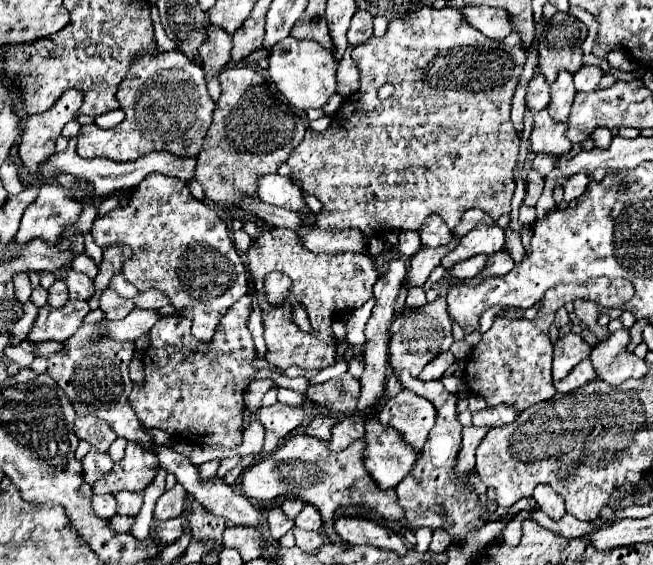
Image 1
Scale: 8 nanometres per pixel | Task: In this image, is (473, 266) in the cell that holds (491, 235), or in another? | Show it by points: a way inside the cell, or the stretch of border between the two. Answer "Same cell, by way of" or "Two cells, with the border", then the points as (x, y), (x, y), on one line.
Two cells, with the border (447, 273), (456, 264), (462, 263), (464, 260), (472, 258), (472, 256), (477, 256), (478, 254), (487, 255)

